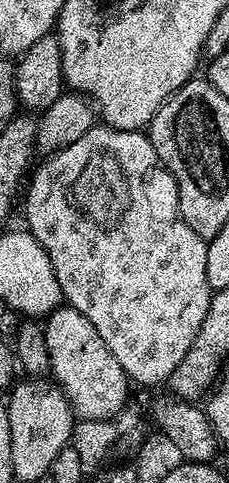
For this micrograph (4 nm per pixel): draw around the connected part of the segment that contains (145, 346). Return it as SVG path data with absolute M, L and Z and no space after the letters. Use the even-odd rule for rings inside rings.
M105 125L91 127L88 133L84 133L84 137L72 141L72 145L68 145L64 149L53 152L47 159L50 160L38 172L36 172L37 170L33 172L34 180L32 180L32 175L28 183L28 190L24 195L27 223L25 226L30 234L36 237L36 241L40 241L40 245L44 245L44 249L50 254L54 272L62 287L63 300L80 313L84 313L84 317L88 317L88 321L92 321L92 325L96 325L96 333L100 333L100 338L104 340L104 345L108 345L112 357L116 357L116 361L120 361L124 373L135 384L165 384L169 380L170 374L176 369L176 365L180 365L180 361L184 361L184 353L188 353L188 349L192 349L192 341L196 341L196 333L200 333L200 325L204 325L204 313L208 313L212 294L212 288L208 281L207 240L201 239L182 219L182 214L178 211L178 186L172 173L159 161L149 134L142 131L121 131Z

